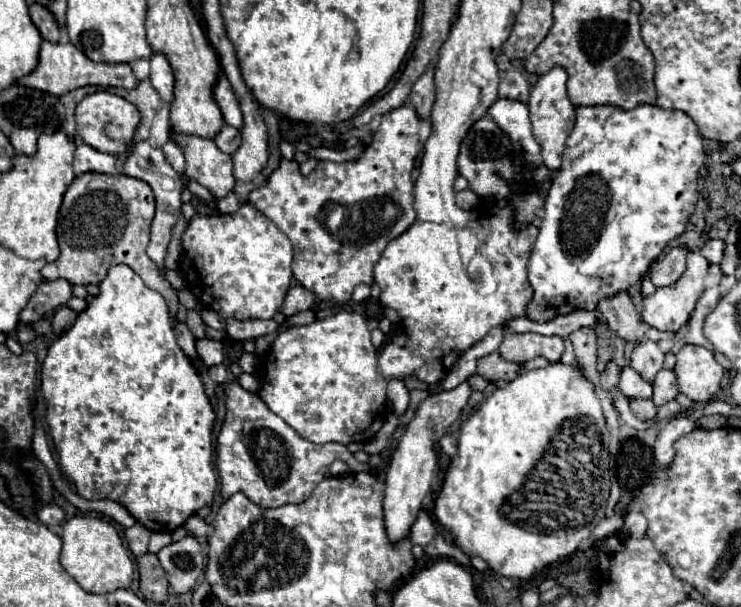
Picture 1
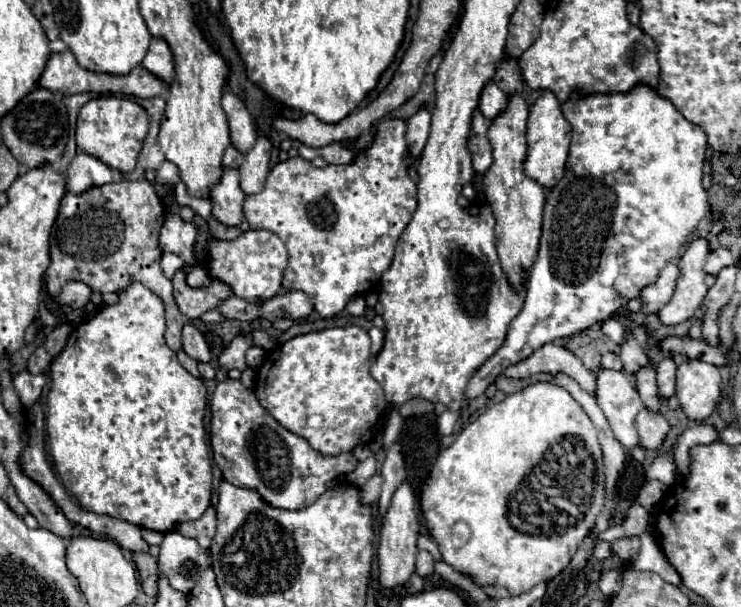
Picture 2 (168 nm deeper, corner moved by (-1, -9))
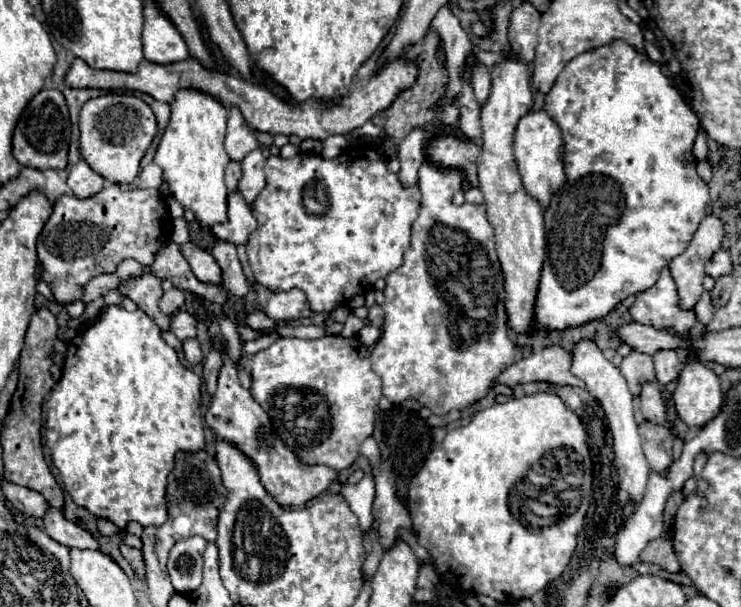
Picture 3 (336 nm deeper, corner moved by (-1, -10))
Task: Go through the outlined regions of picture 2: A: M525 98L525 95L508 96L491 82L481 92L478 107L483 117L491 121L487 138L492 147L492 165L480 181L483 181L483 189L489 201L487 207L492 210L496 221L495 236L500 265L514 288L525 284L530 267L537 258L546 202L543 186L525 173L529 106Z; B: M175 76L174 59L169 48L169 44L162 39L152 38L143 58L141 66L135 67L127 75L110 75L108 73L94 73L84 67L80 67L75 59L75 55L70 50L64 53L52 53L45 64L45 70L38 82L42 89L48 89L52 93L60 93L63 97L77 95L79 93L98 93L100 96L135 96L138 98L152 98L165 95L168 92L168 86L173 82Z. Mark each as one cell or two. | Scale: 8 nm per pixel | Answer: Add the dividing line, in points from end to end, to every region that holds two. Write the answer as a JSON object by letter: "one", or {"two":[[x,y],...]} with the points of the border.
{"A":{"two":[[509,96],[506,109],[491,121]]},"B":{"two":[[141,66],[154,76],[167,86]]}}

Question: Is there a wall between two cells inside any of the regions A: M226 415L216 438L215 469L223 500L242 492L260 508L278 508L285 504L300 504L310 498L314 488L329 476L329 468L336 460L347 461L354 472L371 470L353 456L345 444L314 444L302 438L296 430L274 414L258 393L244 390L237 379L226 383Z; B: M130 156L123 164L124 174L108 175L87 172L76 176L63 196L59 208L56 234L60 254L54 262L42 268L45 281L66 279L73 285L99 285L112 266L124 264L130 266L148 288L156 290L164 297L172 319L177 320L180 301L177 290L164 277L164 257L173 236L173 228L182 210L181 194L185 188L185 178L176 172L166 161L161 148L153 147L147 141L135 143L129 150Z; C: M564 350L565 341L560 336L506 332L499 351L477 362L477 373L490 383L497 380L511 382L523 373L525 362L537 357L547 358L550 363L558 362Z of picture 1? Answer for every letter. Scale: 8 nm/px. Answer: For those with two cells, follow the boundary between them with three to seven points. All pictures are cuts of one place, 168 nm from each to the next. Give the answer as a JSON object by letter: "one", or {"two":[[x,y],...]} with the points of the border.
{"A":"one","B":{"two":[[124,173],[143,179],[153,192],[154,214],[150,224],[146,254],[161,270]]},"C":{"two":[[499,351],[508,361],[522,365]]}}

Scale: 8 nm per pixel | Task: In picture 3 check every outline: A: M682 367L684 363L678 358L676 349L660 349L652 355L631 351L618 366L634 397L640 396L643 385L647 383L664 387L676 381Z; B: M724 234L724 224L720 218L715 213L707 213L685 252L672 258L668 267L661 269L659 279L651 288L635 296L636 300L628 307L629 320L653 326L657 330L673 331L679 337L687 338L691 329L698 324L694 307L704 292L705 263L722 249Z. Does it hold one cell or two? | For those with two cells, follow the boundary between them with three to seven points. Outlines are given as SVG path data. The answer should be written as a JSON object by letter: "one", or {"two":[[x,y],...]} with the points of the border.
{"A":{"two":[[652,355],[654,374],[659,384]]},"B":{"two":[[668,267],[676,286],[679,304],[683,308],[693,309]]}}

